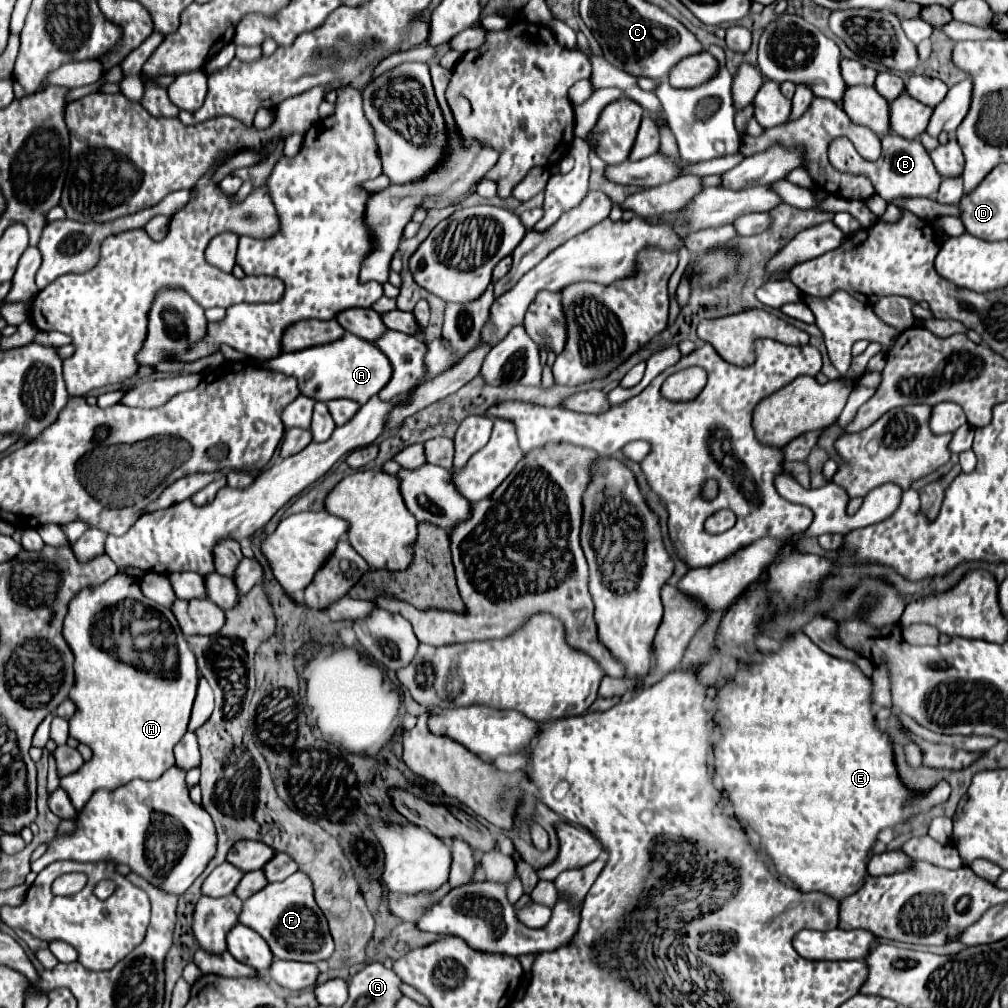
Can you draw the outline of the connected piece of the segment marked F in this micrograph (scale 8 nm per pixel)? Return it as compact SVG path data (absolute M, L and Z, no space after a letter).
M301 871L293 873L281 883L269 883L265 889L249 897L243 903L239 923L257 931L273 949L275 959L315 963L321 959L329 959L335 951L335 943L329 933L327 919L321 913L313 895L313 883Z

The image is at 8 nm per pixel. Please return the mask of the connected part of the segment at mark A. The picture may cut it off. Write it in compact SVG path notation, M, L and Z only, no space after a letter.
M345 333L343 339L337 339L333 343L301 349L295 353L281 353L281 357L265 361L261 367L295 377L299 381L299 391L315 401L345 397L357 401L359 405L365 405L373 395L377 395L385 383L389 383L393 371L389 359L385 353L381 353L381 349L351 333Z

